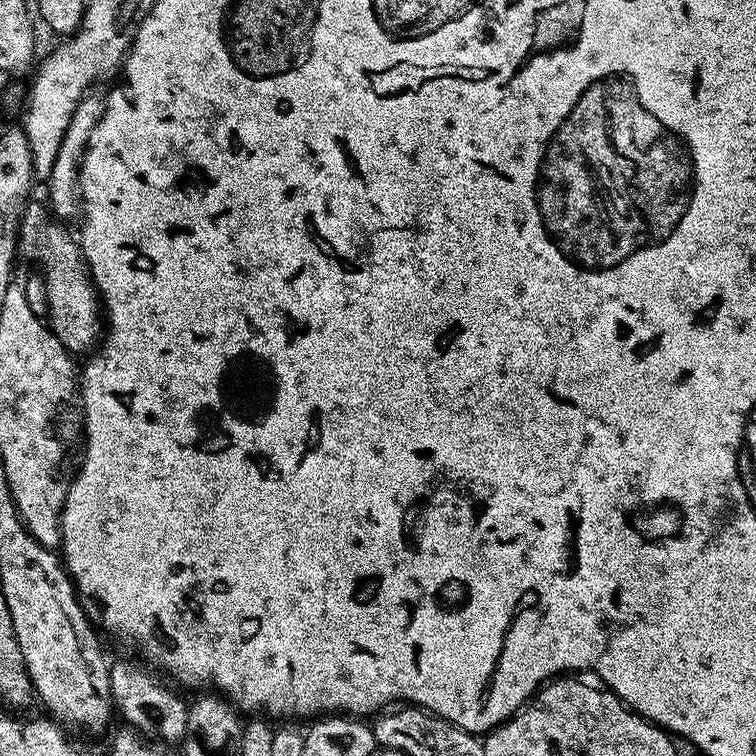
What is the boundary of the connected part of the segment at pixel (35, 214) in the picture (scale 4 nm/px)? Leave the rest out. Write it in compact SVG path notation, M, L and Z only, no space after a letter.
M29 203L20 217L18 252L21 257L24 255L48 271L48 300L52 303L52 309L46 320L52 333L69 353L87 353L97 347L102 336L102 301L73 233L71 236L66 229L51 224L56 222L50 219L49 209L40 204Z

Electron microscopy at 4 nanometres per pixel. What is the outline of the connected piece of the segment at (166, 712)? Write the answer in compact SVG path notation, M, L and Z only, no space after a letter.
M112 660L108 677L112 687L112 702L123 723L133 732L152 742L176 746L188 733L188 704L176 692L171 692L152 672L147 672L132 660Z

